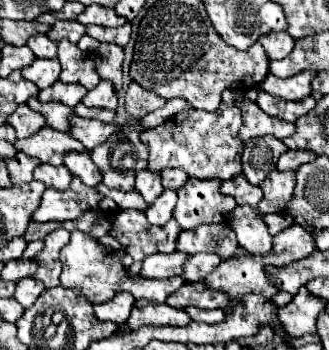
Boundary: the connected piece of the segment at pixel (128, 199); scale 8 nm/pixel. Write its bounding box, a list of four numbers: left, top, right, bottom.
[95,183,147,211]

